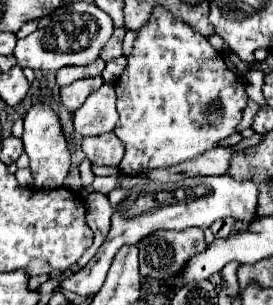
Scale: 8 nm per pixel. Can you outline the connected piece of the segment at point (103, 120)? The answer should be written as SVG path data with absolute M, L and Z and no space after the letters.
M104 82L76 112L74 112L74 130L82 136L97 136L114 130L118 122L114 84Z

